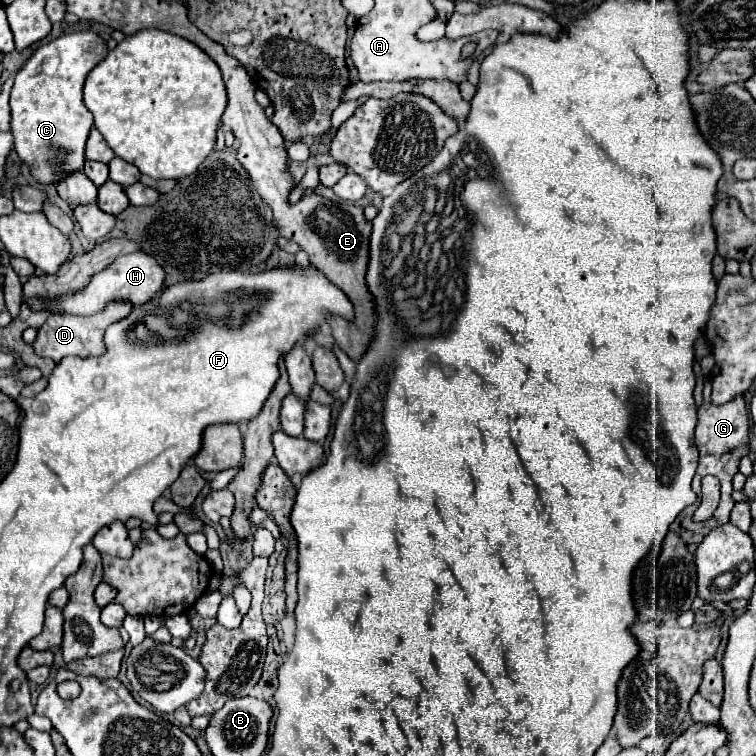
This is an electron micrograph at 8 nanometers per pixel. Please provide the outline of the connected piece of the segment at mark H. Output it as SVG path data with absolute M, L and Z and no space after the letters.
M133 252L127 256L117 258L111 266L107 266L101 274L95 274L89 282L87 288L75 292L75 294L67 294L65 298L53 302L51 310L53 312L67 312L67 314L95 314L99 312L109 300L131 300L135 306L149 302L151 298L155 298L163 288L165 288L165 270L161 270L161 266L157 264L157 260L145 252Z

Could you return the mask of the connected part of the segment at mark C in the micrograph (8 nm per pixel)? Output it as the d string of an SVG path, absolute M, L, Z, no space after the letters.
M73 32L35 50L15 76L11 88L11 134L17 156L29 166L31 176L43 186L57 184L59 196L69 206L87 206L97 200L97 186L83 174L85 142L93 128L93 114L83 102L83 82L91 68L107 56L107 44L95 32Z

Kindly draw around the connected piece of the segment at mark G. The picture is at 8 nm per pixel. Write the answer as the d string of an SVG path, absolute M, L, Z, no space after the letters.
M737 396L737 398L733 398L731 402L727 402L723 406L701 404L699 410L697 410L697 416L699 416L699 422L697 422L697 430L695 430L695 444L699 448L699 468L697 468L695 484L693 486L699 486L697 480L701 480L707 474L707 466L713 466L713 476L717 476L719 482L721 482L721 502L719 502L717 510L713 512L711 520L695 524L695 522L689 520L691 516L679 516L681 520L677 520L677 524L685 532L675 532L675 534L679 538L683 538L687 544L699 544L709 530L713 530L715 526L721 526L721 524L729 522L729 512L731 512L731 508L735 504L733 498L731 498L731 492L733 492L731 480L733 480L733 476L735 476L735 472L739 468L739 460L749 452L749 446L747 446L749 412L747 412L743 396Z

